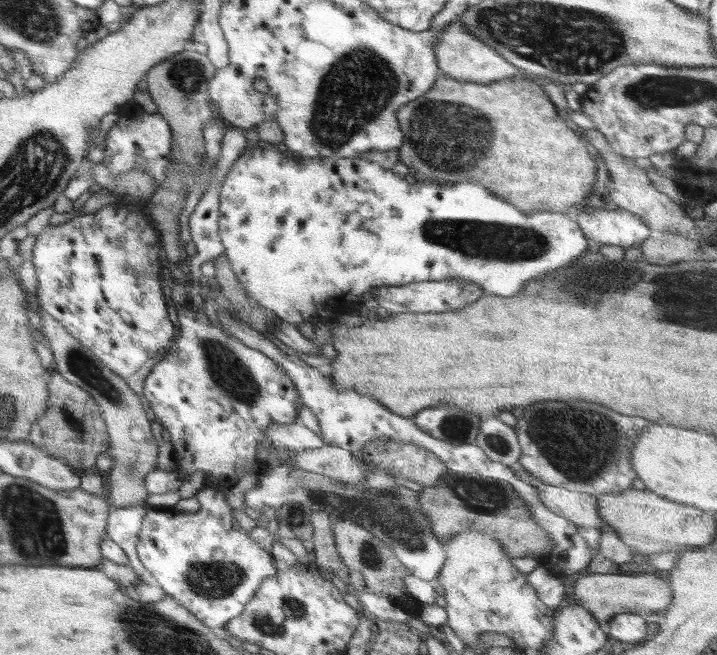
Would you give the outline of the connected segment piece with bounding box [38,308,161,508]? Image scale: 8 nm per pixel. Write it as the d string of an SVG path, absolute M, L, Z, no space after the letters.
M42 308L38 312L43 330L41 338L49 342L53 354L55 362L53 370L58 371L68 382L76 384L92 395L101 409L107 434L110 437L110 448L107 453L113 459L112 467L105 472L107 475L104 475L105 480L109 482L110 492L103 494L107 496L113 508L146 505L149 494L144 486L144 479L146 474L157 468L157 455L160 454L161 445L158 429L148 421L139 396L130 389L124 378L120 378L118 374L114 374L104 366L102 361L70 336L70 332L48 312Z

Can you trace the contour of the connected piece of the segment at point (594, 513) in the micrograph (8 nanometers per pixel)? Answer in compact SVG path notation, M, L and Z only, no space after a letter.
M546 483L534 489L548 510L573 522L576 533L588 543L589 550L597 554L602 532L607 527L598 511L598 499L591 494L574 493Z

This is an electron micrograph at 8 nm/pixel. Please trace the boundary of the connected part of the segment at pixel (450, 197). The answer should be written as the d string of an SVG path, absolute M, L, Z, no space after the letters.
M251 145L234 162L226 174L219 192L218 222L220 238L224 245L224 254L228 257L234 275L246 289L246 294L254 299L262 308L272 310L283 321L298 326L300 323L310 322L318 325L329 324L339 320L342 314L350 308L350 304L358 299L370 296L377 287L384 285L402 286L414 282L450 280L458 278L460 288L464 282L474 282L484 289L485 293L498 296L514 296L522 292L528 282L538 282L552 272L564 270L572 266L582 254L588 250L588 239L580 230L576 221L572 221L566 213L556 211L540 211L525 213L512 204L504 202L498 196L492 196L484 186L476 182L458 182L458 184L442 184L438 190L436 182L412 182L408 178L400 178L390 169L385 169L374 161L354 158L306 158L292 157L274 148L261 148Z

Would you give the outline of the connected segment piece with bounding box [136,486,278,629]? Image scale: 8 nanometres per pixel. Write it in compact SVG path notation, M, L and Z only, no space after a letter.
M205 486L198 490L194 495L200 502L200 510L196 513L179 513L173 510L154 510L149 508L149 511L146 512L144 516L144 522L142 522L142 527L139 531L138 542L136 542L136 552L138 553L138 558L142 561L146 570L158 581L159 586L164 589L166 595L170 595L172 598L176 599L180 605L186 607L188 611L192 612L196 618L200 619L208 628L216 628L224 626L228 621L231 621L232 618L236 618L239 614L242 614L244 607L250 600L253 598L253 595L256 594L256 590L260 588L260 584L274 576L278 571L275 567L275 563L271 553L264 550L264 547L260 547L260 543L255 542L248 532L244 529L234 530L234 515L232 515L232 507L226 501L223 492L211 487Z

